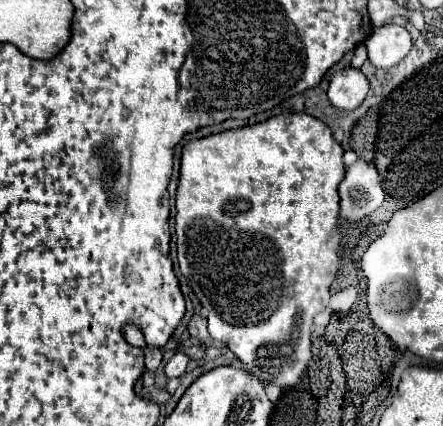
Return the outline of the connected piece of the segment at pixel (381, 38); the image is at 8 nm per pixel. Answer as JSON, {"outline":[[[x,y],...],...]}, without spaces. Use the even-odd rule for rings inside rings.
{"outline":[[[383,25],[375,27],[373,33],[365,39],[369,61],[375,67],[395,67],[409,51],[411,51],[411,35],[405,27],[399,25]]]}

